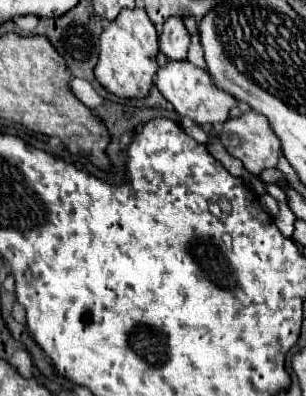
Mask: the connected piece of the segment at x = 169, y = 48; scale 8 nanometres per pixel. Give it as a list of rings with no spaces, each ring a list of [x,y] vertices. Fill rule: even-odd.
[[[171,16],[163,24],[163,32],[159,36],[159,50],[171,60],[185,60],[189,50],[189,32],[181,16]]]

